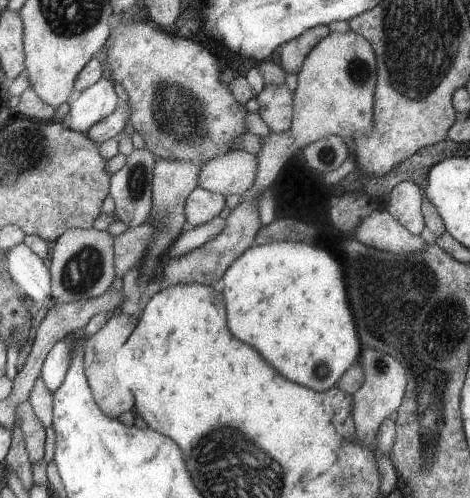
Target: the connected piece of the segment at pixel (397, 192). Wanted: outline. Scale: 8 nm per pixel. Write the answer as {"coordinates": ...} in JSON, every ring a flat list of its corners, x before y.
{"coordinates":[[401,181,392,188,385,209,404,223,411,234,420,235,426,225,422,213,423,199,424,190,418,184]]}

